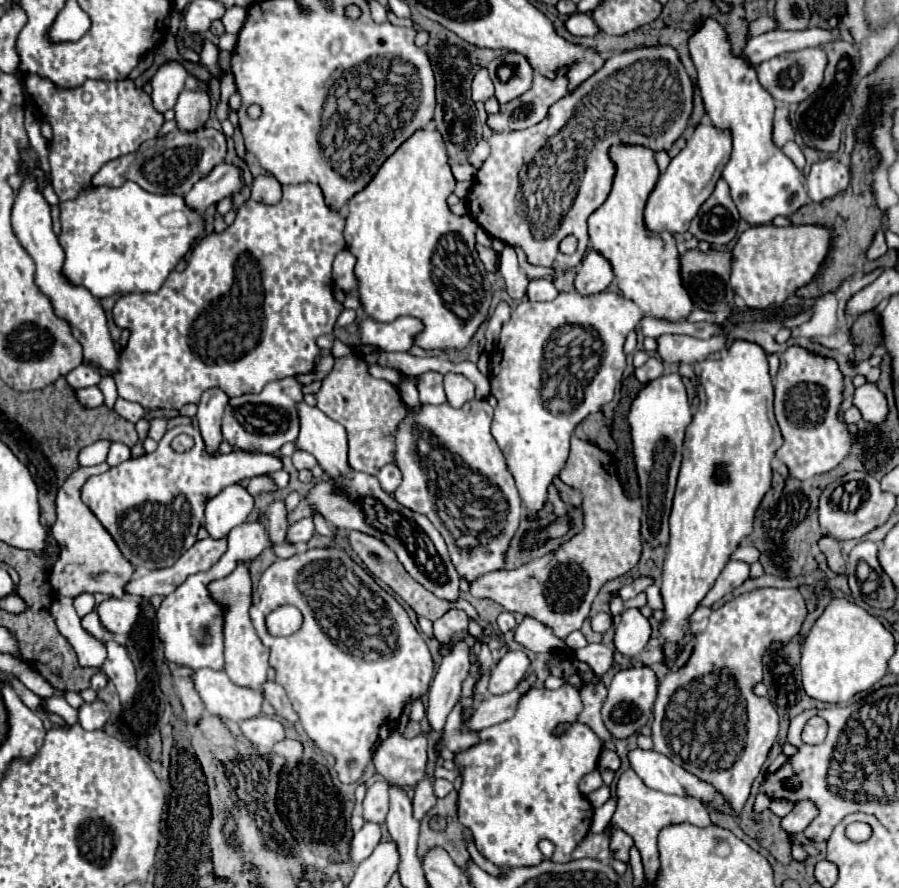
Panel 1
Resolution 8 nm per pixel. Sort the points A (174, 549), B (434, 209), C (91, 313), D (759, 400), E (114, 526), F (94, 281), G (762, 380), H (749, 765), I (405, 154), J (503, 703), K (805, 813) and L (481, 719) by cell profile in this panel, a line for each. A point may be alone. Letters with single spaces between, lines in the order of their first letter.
A E
B I
C
D G
F
H
J L
K

